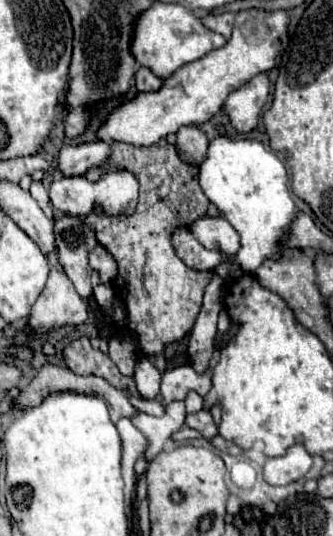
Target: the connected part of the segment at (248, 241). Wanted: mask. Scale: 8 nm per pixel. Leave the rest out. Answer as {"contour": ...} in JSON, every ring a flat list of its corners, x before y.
{"contour":[[217,137,209,143,207,159,199,167,199,183,203,193,241,237,237,261,243,271,255,271,263,261,277,261,289,241,291,225,299,211,287,187,287,171,283,161,259,141]]}

